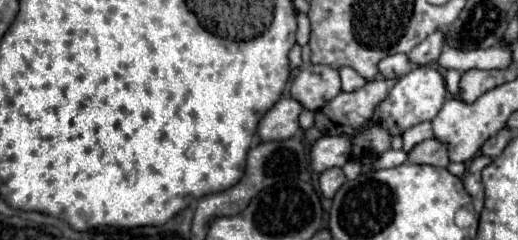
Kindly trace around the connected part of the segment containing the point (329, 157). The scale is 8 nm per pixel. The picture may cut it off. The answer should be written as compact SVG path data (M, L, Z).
M324 135L312 145L312 167L322 173L330 167L342 167L352 157L350 135Z

